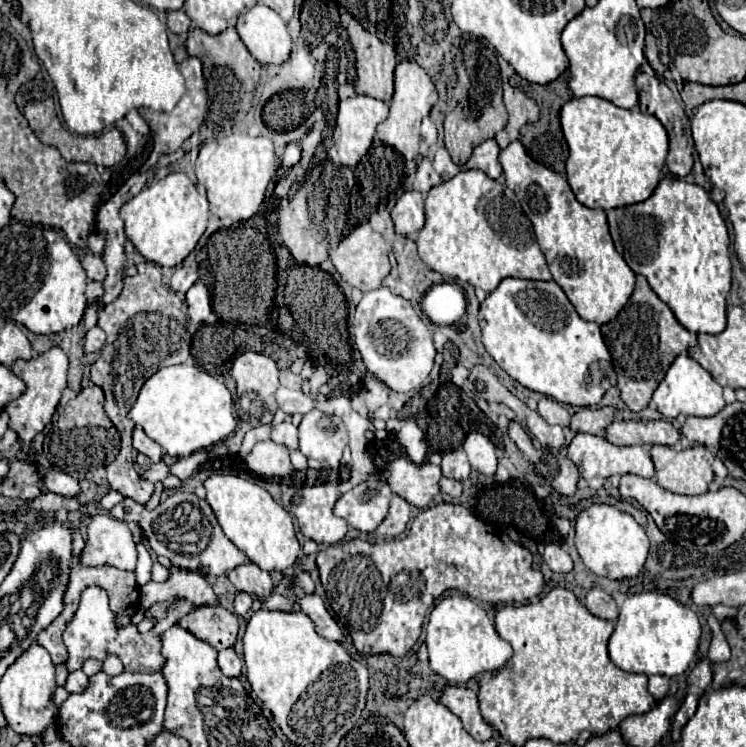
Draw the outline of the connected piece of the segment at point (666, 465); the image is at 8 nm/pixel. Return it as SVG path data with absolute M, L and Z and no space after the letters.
M652 446L656 482L676 494L704 494L714 478L710 452L704 446L674 450L670 446Z

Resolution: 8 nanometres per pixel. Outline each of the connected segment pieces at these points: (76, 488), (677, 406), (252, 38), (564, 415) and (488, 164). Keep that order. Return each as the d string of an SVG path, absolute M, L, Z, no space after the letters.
M40 468L42 476L44 476L44 484L50 492L60 494L60 496L78 496L80 492L80 484L78 480L74 480L70 474L62 474L62 472L54 472L52 468Z
M684 352L672 362L664 380L654 390L652 400L658 408L658 412L668 420L674 420L678 414L684 414L684 416L714 416L726 406L726 402L722 398L722 386L696 360L692 360Z
M256 4L248 14L238 18L236 30L242 38L242 42L246 44L246 48L250 50L250 54L260 62L260 64L284 64L294 48L294 40L286 30L286 22L268 6L264 4Z
M542 398L538 402L538 414L548 422L548 424L558 424L568 432L568 424L570 424L570 410L556 402L554 398Z
M484 140L480 146L474 148L470 160L466 162L466 168L478 168L482 172L486 172L490 178L500 178L502 176L502 166L498 162L498 154L500 148L496 144L496 140Z

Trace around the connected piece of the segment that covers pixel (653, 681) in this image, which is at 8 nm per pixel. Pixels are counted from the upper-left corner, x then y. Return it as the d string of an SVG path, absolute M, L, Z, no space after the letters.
M648 676L648 692L656 700L662 700L668 694L668 678L666 676Z

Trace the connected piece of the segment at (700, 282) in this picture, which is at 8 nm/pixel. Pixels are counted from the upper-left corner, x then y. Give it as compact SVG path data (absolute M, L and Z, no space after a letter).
M662 178L648 200L610 210L608 224L614 246L626 264L648 280L686 330L718 334L726 328L730 238L718 206L702 186L682 178Z

